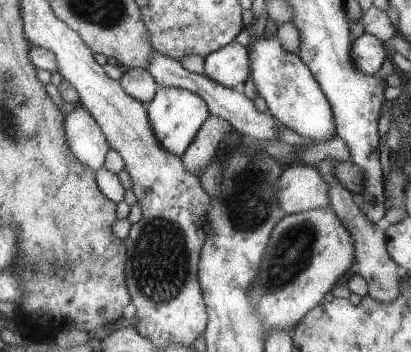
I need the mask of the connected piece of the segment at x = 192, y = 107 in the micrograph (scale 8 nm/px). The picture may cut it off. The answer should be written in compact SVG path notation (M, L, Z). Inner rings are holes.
M161 86L157 96L149 103L149 118L158 141L164 149L178 157L185 155L185 151L193 144L197 133L210 116L207 101L198 94L182 88Z

